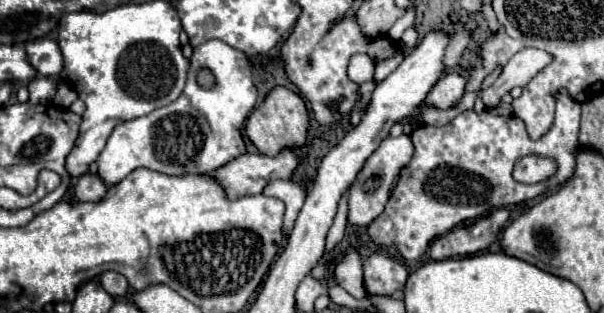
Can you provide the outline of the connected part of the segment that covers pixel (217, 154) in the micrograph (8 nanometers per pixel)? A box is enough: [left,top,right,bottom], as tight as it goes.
[97,40,257,184]

